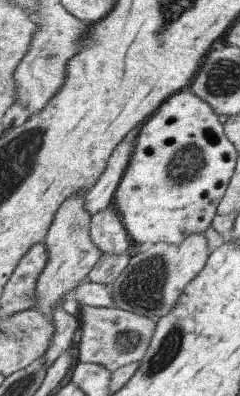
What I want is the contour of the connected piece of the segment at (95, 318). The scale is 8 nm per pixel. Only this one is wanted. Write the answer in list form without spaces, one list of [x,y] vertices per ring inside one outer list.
[[[79,307],[78,315],[81,322],[79,326],[81,336],[79,336],[77,362],[100,364],[109,372],[140,361],[156,326],[151,318],[117,308]]]

